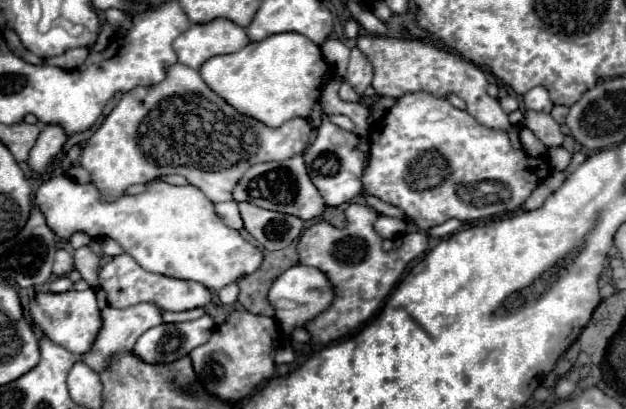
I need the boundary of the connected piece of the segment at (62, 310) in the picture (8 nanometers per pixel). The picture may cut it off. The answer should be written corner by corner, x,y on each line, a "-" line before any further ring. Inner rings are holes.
65,291
65,293
37,293
29,303
29,317
39,327
43,335
47,335
53,343
69,349
71,353
85,353
89,351
91,343
95,341
101,329
101,313
97,307
95,291

